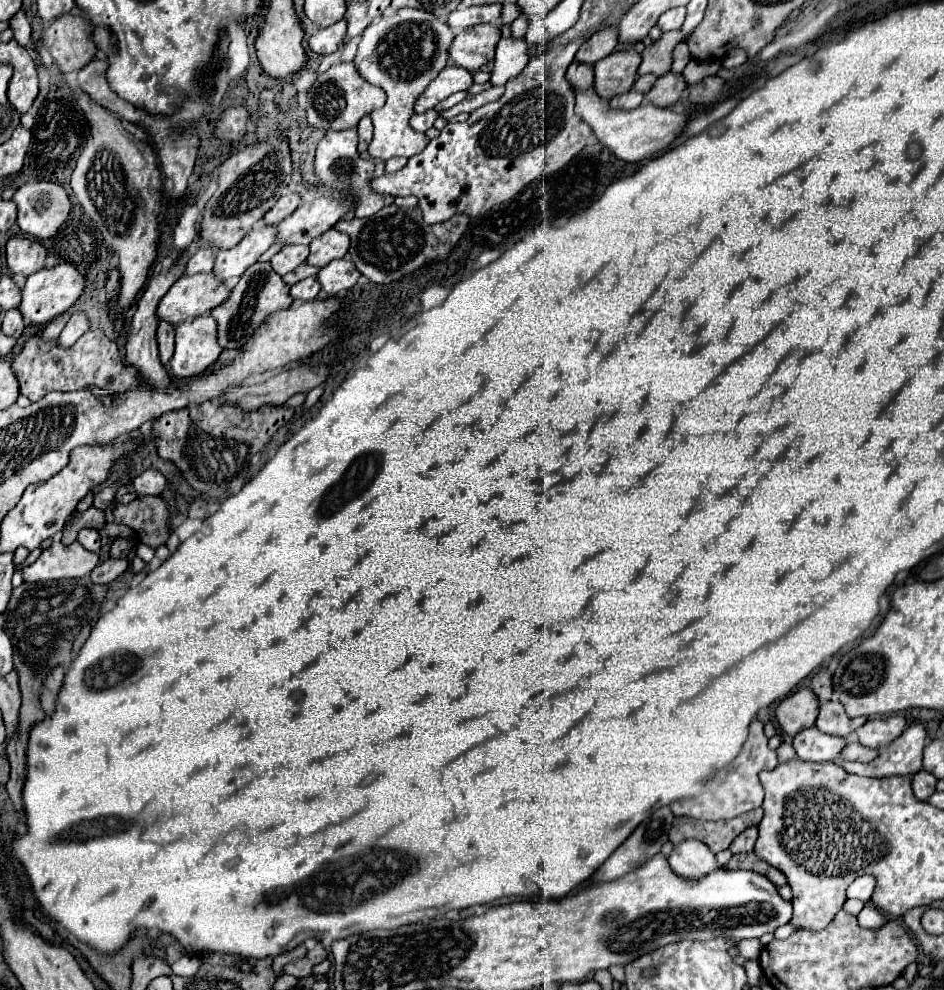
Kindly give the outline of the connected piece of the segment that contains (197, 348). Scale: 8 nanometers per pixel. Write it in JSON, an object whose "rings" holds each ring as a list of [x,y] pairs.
{"rings":[[[212,315],[194,317],[176,327],[176,351],[170,359],[172,375],[190,379],[204,373],[222,353],[218,343],[218,323]]]}

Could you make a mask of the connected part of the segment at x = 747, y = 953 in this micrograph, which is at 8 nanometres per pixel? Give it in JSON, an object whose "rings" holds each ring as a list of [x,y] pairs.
{"rings":[[[746,939],[746,941],[738,943],[738,951],[746,959],[756,959],[758,961],[760,951],[762,951],[762,943],[760,943],[759,939]]]}

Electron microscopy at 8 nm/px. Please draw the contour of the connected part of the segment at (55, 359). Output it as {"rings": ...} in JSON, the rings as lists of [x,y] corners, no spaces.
{"rings":[[[86,331],[70,349],[60,349],[56,345],[56,341],[44,343],[44,341],[40,341],[34,335],[34,337],[30,337],[26,341],[26,345],[22,347],[22,351],[18,355],[14,355],[14,359],[12,359],[12,371],[14,371],[14,375],[16,375],[18,383],[20,383],[20,395],[28,397],[30,401],[38,401],[46,393],[50,393],[50,391],[78,391],[78,389],[82,389],[86,385],[96,385],[96,387],[108,389],[112,393],[124,393],[130,387],[134,387],[136,377],[138,377],[134,373],[134,369],[130,369],[130,365],[126,365],[122,361],[118,345],[114,341],[110,341],[102,331]]]}

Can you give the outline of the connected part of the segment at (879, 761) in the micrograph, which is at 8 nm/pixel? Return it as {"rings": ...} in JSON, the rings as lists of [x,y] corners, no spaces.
{"rings":[[[910,725],[894,743],[880,751],[880,755],[870,763],[850,763],[838,761],[848,773],[862,777],[908,777],[922,769],[922,759],[926,741],[926,731],[922,725]]]}

